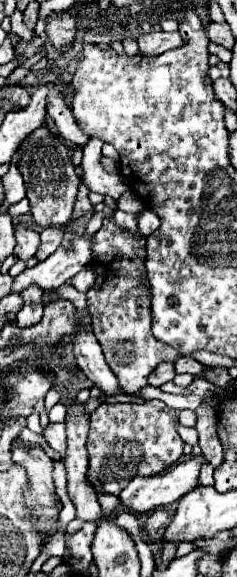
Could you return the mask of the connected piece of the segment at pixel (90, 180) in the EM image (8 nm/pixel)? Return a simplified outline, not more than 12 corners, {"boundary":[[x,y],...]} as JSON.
{"boundary":[[103,140],[83,146],[83,182],[93,192],[119,200],[127,190],[121,174],[99,164]]}

